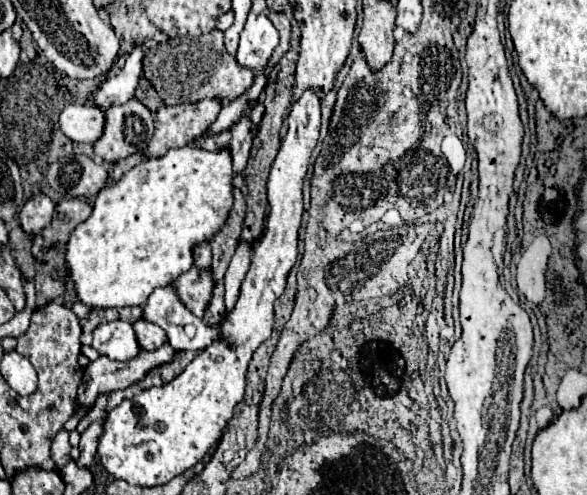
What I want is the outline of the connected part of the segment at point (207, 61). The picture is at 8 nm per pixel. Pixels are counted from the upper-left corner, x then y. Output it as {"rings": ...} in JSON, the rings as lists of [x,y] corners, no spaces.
{"rings":[[[218,29],[200,37],[174,37],[152,45],[146,49],[142,71],[166,105],[200,101],[206,97],[216,97],[222,103],[230,103],[254,81],[254,73],[246,67],[238,67],[236,57],[226,51],[224,31]]]}

